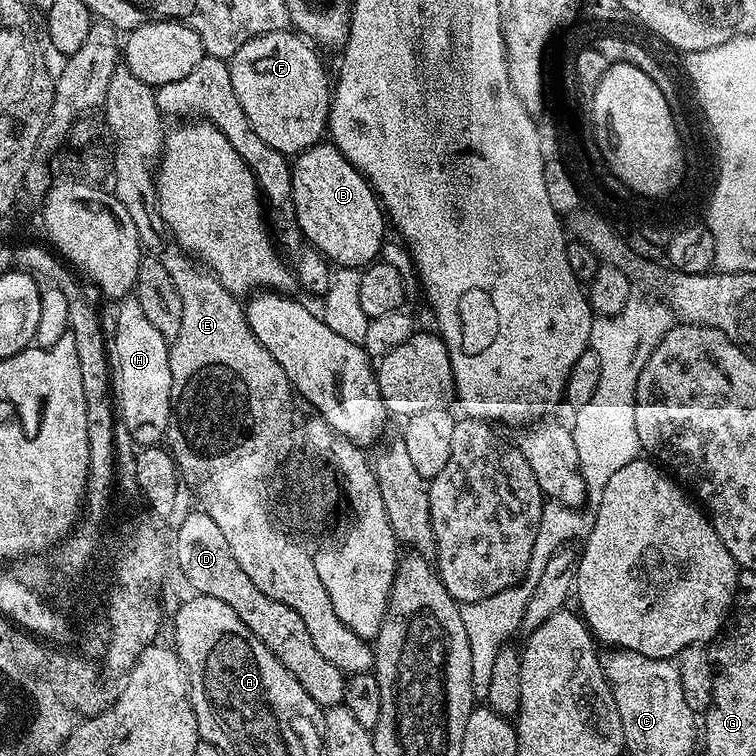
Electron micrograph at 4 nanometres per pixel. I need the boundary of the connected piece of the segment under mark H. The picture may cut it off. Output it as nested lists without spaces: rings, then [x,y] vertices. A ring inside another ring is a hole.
[[[135,298],[119,301],[117,308],[120,309],[116,312],[116,325],[110,328],[108,345],[110,392],[122,421],[123,431],[125,428],[132,435],[136,446],[156,446],[167,437],[170,422],[170,344],[146,319],[142,306],[138,306]]]

